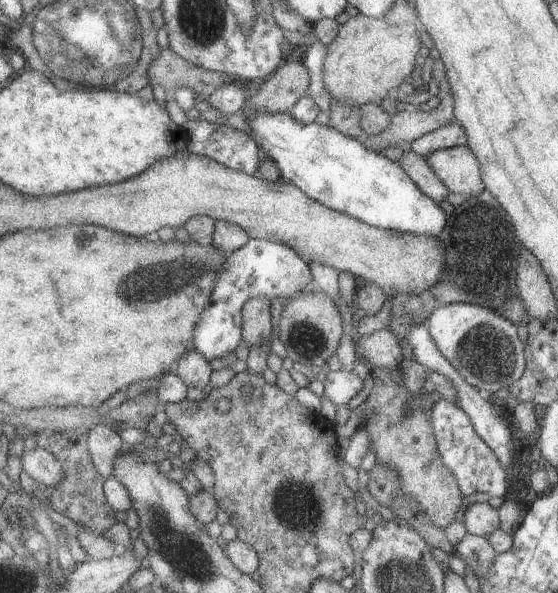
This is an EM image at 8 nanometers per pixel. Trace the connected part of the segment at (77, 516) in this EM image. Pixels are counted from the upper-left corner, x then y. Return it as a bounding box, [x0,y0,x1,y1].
[34,429,113,535]

